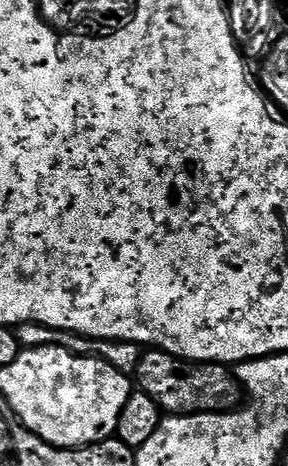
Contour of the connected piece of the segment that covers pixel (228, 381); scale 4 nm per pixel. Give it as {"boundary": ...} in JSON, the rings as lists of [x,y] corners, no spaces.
{"boundary":[[[147,350],[133,376],[138,391],[149,394],[164,413],[172,416],[229,412],[238,409],[241,404],[241,385],[234,371],[226,364],[200,364],[198,360],[178,360],[167,352]]]}

